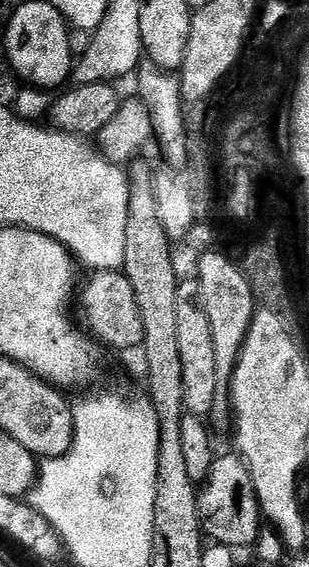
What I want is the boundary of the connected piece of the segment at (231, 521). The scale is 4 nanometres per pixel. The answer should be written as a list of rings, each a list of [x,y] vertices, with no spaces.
[[[230,452],[216,459],[213,471],[200,487],[197,503],[201,513],[201,529],[206,539],[216,545],[238,548],[237,546],[256,547],[257,538],[263,529],[261,504],[257,499],[251,472],[245,467],[244,458]]]

